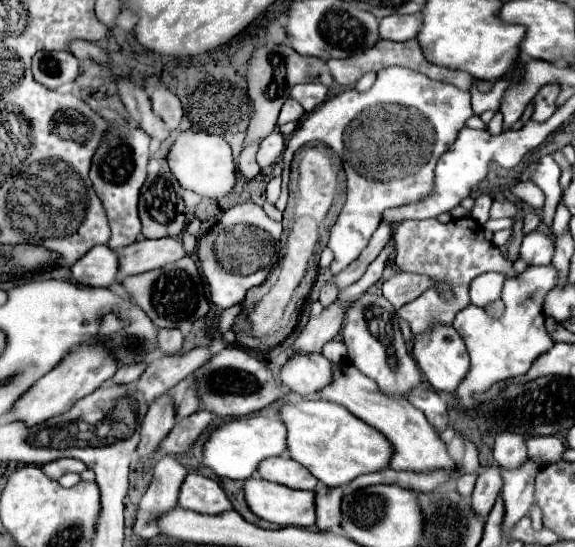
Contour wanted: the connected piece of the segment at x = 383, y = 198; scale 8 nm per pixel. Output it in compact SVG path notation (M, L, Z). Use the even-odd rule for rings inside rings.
M404 67L382 69L378 71L372 89L366 93L348 89L324 101L290 135L284 151L282 193L276 207L280 211L286 207L290 159L296 149L312 141L322 141L344 161L348 197L328 241L328 247L334 253L330 271L332 275L338 275L358 259L362 249L366 249L386 209L416 203L422 195L430 193L434 167L442 151L450 149L458 131L472 115L468 91L460 91L442 81L432 81L426 75Z

